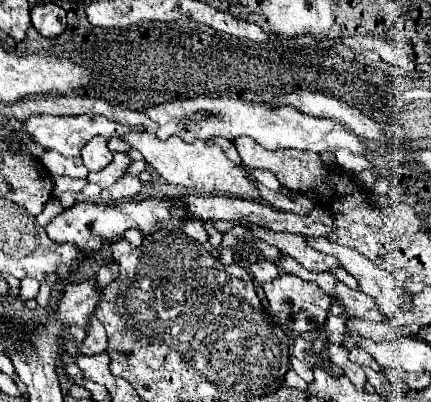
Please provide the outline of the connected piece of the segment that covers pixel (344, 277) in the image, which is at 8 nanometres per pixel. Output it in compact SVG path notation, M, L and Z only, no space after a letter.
M336 269L336 271L332 271L332 275L338 279L338 281L342 281L342 283L346 283L350 289L360 289L360 285L358 285L358 281L346 271L346 269Z

